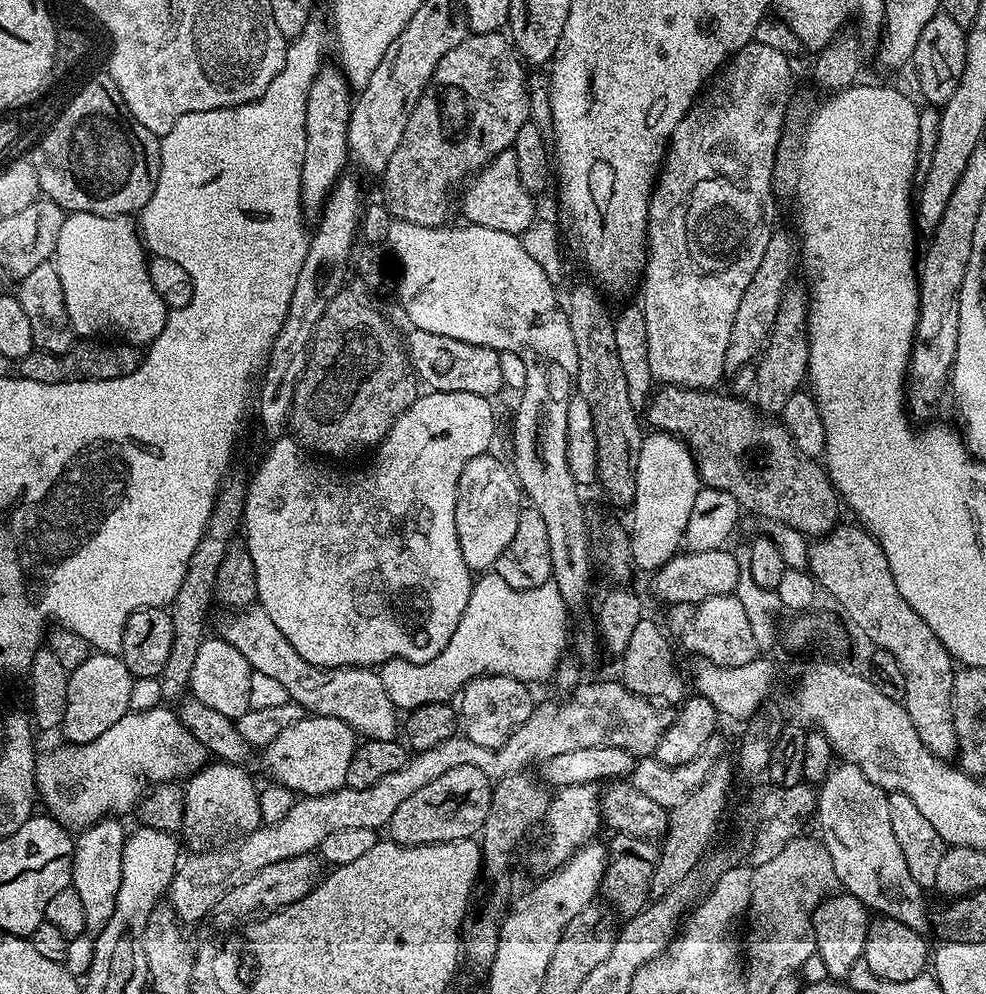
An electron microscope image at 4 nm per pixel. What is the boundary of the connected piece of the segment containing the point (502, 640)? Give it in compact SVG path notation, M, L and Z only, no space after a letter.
M495 572L483 573L472 585L462 618L441 654L426 663L412 663L405 659L390 659L380 666L386 696L402 712L420 705L451 703L465 685L476 676L508 676L527 684L535 684L555 675L558 662L565 655L566 618L570 612L556 583L548 581L530 590L518 590L507 585Z

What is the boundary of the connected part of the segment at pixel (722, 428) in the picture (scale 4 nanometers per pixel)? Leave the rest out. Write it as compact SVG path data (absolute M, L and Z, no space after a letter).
M666 384L651 393L646 414L655 431L668 432L685 441L691 448L701 481L707 487L728 491L745 513L753 512L764 520L785 524L809 538L826 536L841 519L842 500L823 463L800 455L783 423L761 414L747 399L731 394L723 396L720 390L680 388L676 384Z

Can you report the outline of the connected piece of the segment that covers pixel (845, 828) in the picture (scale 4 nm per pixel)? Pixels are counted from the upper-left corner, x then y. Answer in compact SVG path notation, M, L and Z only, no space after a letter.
M841 763L833 767L819 785L816 822L820 824L820 838L830 854L837 883L847 895L858 898L869 911L894 918L920 935L931 931L927 895L907 869L906 858L894 836L886 792L870 782L853 764Z

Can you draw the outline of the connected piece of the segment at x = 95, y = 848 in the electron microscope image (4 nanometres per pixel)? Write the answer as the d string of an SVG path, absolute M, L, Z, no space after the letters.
M105 818L89 828L83 829L75 837L74 854L72 855L72 883L70 887L76 891L82 902L82 910L86 913L85 935L71 937L68 941L68 953L63 965L71 976L87 977L90 962L94 958L95 938L110 922L110 914L114 914L114 902L118 894L118 886L122 886L122 850L126 839L126 828L119 824L119 819Z

